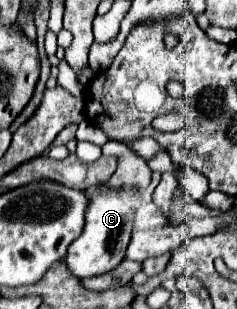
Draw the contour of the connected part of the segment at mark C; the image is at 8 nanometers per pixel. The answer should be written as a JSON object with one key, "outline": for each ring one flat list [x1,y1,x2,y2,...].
{"outline":[[124,187,124,189,100,189,96,193,88,195,88,207,86,207,86,223,82,235,72,241,66,255,66,265,78,279,86,279,92,275,102,275,106,271,112,271,126,255,126,247,132,237,132,225,136,209,140,207,142,195,136,189]]}

